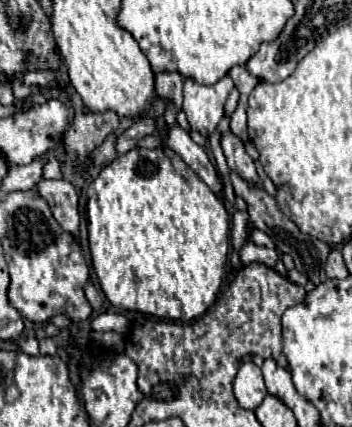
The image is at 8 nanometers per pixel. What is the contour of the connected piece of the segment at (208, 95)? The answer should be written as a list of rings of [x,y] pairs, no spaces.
[[[224,76],[212,86],[198,84],[192,78],[184,80],[184,112],[192,130],[198,130],[202,136],[210,136],[220,120],[224,118],[224,102],[228,92],[234,88],[230,76]]]

